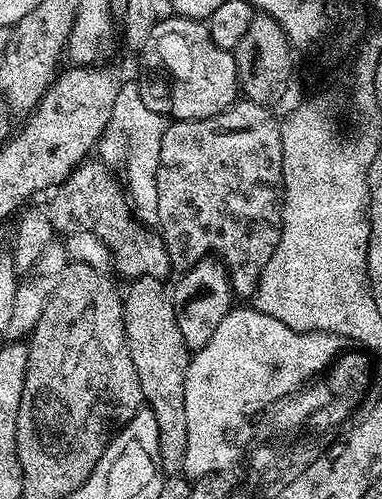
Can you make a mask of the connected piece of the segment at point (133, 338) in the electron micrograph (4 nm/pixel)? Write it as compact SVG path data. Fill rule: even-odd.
M153 277L134 280L123 295L123 324L137 381L141 381L146 406L151 406L150 418L159 431L159 466L164 476L175 477L182 472L187 448L185 373L192 352L187 350L185 337L181 337L172 296L163 286L164 280Z

